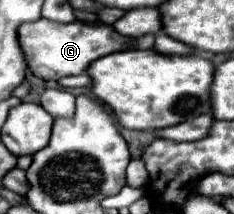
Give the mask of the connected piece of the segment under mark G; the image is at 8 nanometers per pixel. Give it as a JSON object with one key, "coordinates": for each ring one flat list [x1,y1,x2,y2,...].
{"coordinates":[[38,19,34,23,22,23,18,27,18,35,20,35,20,45,24,47,30,71,44,81,58,81,60,77,80,75,82,71,86,71,86,67,92,61,104,55,110,55,114,51,130,49,134,41,134,37,124,37,116,33,112,25,82,23,82,21,64,25,64,23,54,23,48,19]]}

